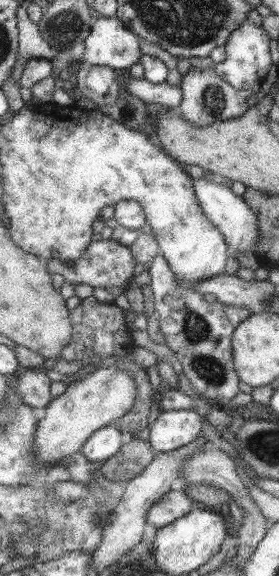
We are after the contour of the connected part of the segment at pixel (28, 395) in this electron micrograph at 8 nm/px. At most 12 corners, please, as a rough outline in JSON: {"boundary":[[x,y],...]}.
{"boundary":[[46,369],[19,373],[24,403],[47,408],[53,400]]}

